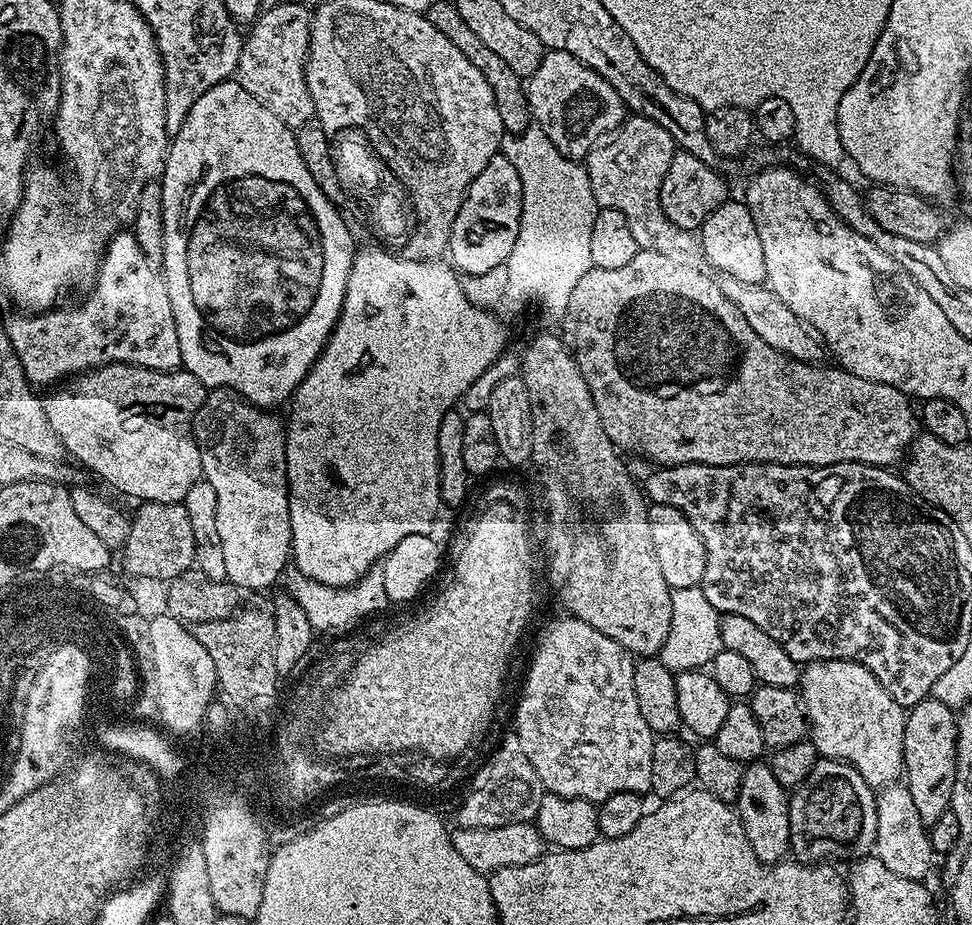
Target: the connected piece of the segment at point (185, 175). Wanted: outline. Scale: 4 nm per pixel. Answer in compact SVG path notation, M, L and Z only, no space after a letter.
M235 79L223 80L218 86L206 90L194 106L186 122L171 137L168 157L164 163L164 175L159 181L162 186L162 222L164 223L164 259L162 275L168 286L170 306L174 310L174 326L178 330L178 346L183 371L194 374L208 390L227 390L257 408L276 410L279 404L287 405L293 392L306 378L306 374L319 358L324 344L330 338L340 317L342 302L346 298L346 282L350 278L350 266L356 256L357 241L352 241L352 232L346 221L340 217L335 203L318 190L318 182L310 178L302 154L298 154L296 133L288 128L258 98L246 94Z

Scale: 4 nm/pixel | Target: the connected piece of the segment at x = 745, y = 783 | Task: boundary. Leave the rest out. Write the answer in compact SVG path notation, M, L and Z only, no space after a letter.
M749 763L742 774L742 784L736 795L734 807L750 838L750 847L763 864L778 864L790 852L790 810L788 809L789 793L774 778L771 763Z

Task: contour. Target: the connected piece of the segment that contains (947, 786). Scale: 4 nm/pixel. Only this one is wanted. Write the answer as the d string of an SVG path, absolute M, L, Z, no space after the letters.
M929 698L907 709L904 718L904 770L906 787L920 819L931 826L950 810L950 790L956 773L956 715L945 701Z

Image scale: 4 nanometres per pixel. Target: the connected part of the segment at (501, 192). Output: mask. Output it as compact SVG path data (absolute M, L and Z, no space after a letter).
M502 154L488 163L486 170L474 178L464 196L462 206L458 210L458 218L454 218L454 230L450 234L447 255L451 263L463 275L482 274L486 270L494 270L494 266L508 263L510 250L514 250L514 242L518 238L520 219L522 218L522 178L518 178L518 170Z

